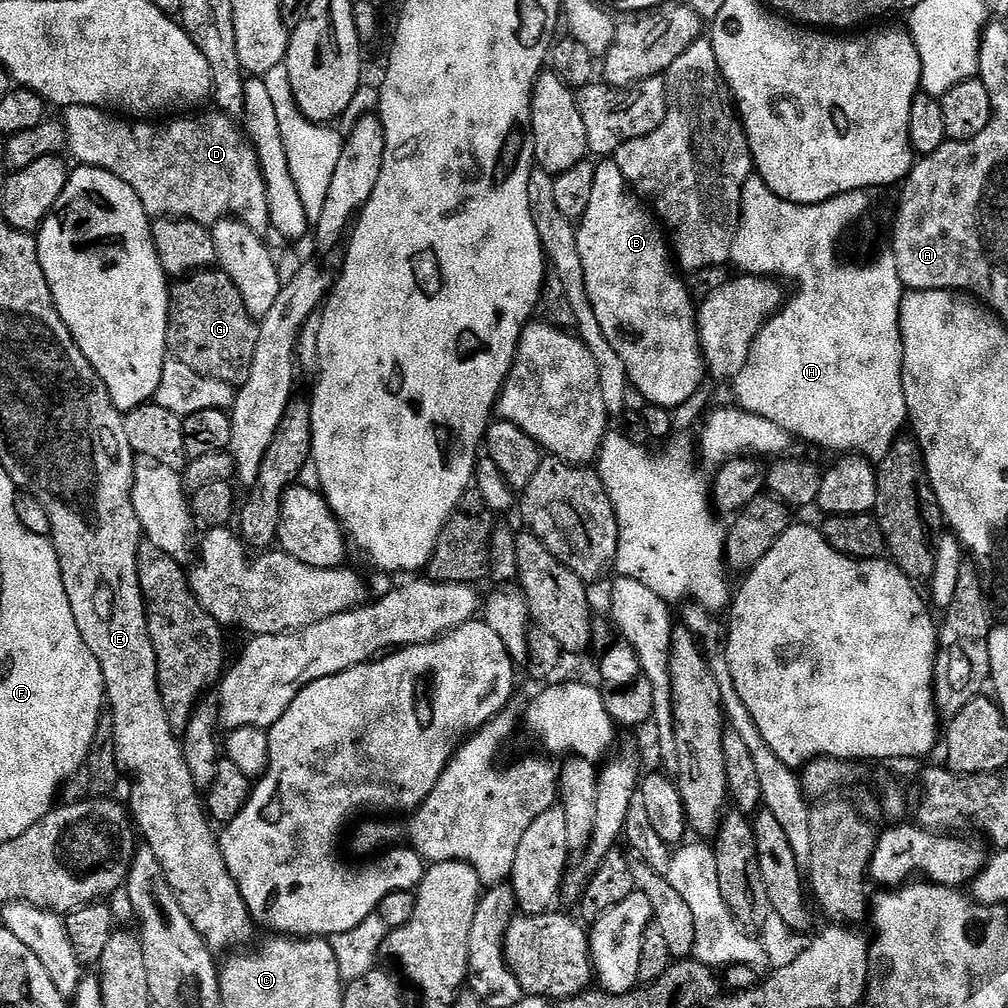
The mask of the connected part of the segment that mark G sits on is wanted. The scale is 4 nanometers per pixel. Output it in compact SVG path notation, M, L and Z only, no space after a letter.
M206 268L203 272L194 272L191 276L177 279L171 285L168 297L168 350L175 359L190 366L190 370L218 382L243 386L250 378L259 337L257 317L248 313L246 302L242 302L242 294L238 294L238 286L234 286L223 270Z

